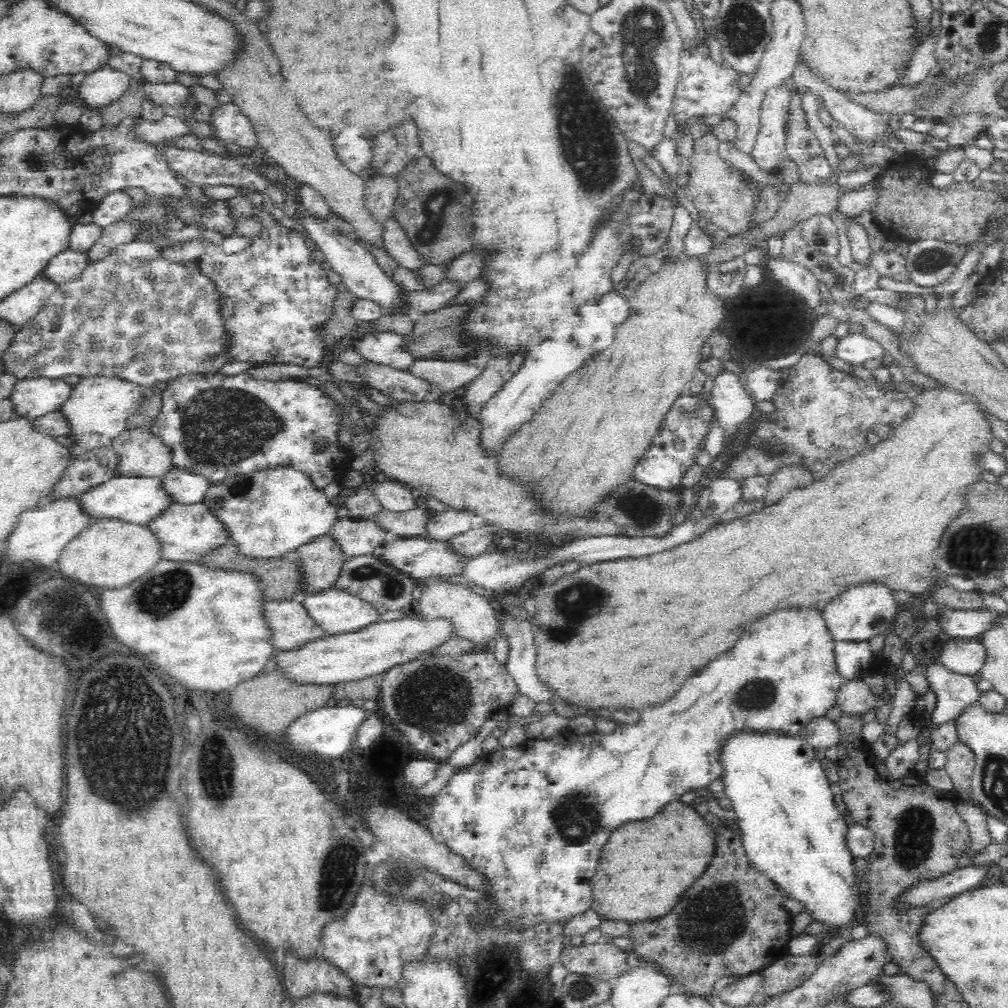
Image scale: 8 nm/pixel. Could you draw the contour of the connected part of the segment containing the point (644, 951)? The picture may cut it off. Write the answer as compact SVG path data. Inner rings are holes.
M720 828L717 830L714 858L702 878L696 880L688 892L684 892L682 900L670 914L656 920L658 924L630 924L628 939L638 959L656 965L664 977L680 986L679 992L708 998L715 994L713 987L717 980L761 971L787 954L793 938L792 915L783 906L787 899L788 895L780 887L753 866L737 829Z

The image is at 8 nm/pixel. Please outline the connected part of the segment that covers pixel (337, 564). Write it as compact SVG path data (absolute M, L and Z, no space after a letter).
M328 533L297 548L294 553L301 560L303 582L308 593L332 589L340 578L346 560L340 545Z

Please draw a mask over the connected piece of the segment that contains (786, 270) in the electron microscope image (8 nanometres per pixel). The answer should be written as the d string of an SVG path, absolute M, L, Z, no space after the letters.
M767 255L765 261L771 275L788 290L796 292L798 296L802 296L806 300L806 306L817 310L820 304L820 290L816 276L806 270L802 264L792 263L784 259L776 259L776 256Z

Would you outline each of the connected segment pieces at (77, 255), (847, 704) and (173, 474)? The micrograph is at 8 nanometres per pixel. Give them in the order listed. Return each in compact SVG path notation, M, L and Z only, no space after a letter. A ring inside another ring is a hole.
M70 248L54 256L44 268L42 275L60 286L80 276L81 272L90 264L87 252L80 252Z
M862 680L843 681L836 695L835 704L846 714L864 714L876 710L890 702L885 688L882 692L874 692Z
M174 467L162 477L166 493L173 498L174 503L196 504L202 502L212 486L212 482L200 473L190 469Z

